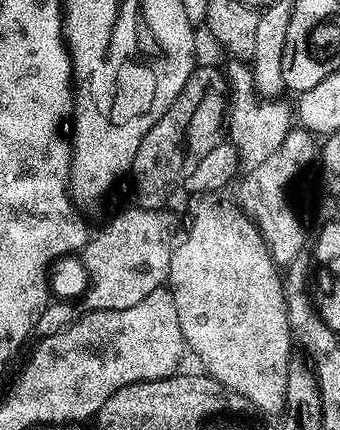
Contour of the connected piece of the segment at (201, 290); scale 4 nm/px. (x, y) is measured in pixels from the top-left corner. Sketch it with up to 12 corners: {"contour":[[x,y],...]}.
{"contour":[[202,199],[168,288],[186,348],[259,414],[292,358],[283,274]]}

